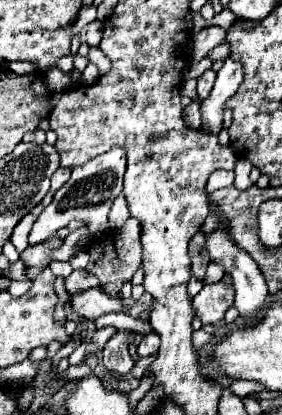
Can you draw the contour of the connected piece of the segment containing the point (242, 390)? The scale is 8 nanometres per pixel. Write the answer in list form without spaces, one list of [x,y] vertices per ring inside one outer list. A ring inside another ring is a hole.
[[[235,380],[235,382],[229,386],[229,390],[231,390],[235,396],[239,396],[239,398],[245,398],[245,396],[249,396],[249,394],[253,394],[253,392],[259,392],[259,390],[263,390],[263,386],[261,386],[261,384],[257,384],[257,382]]]

